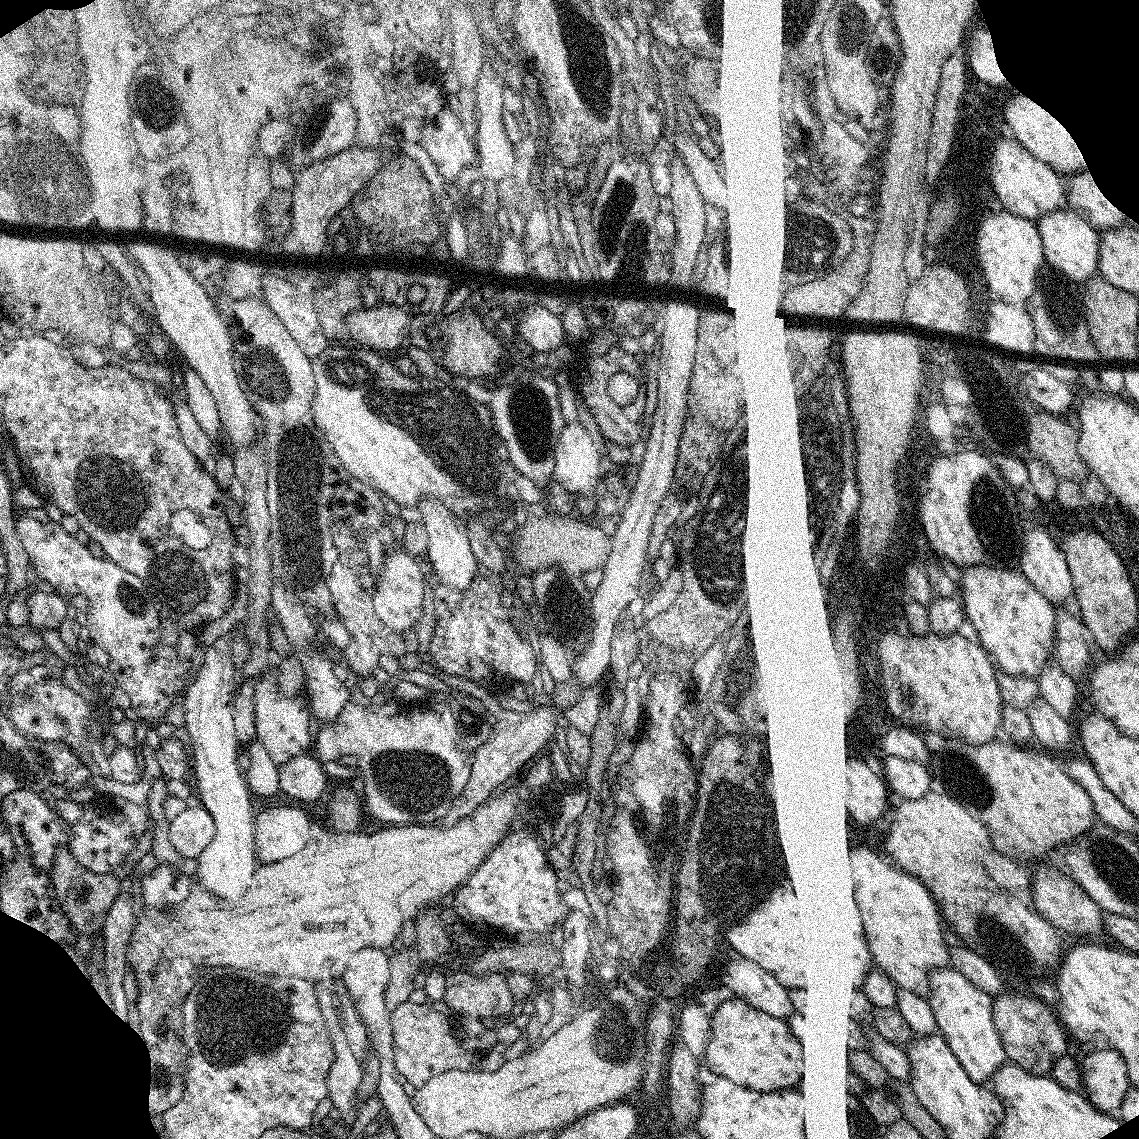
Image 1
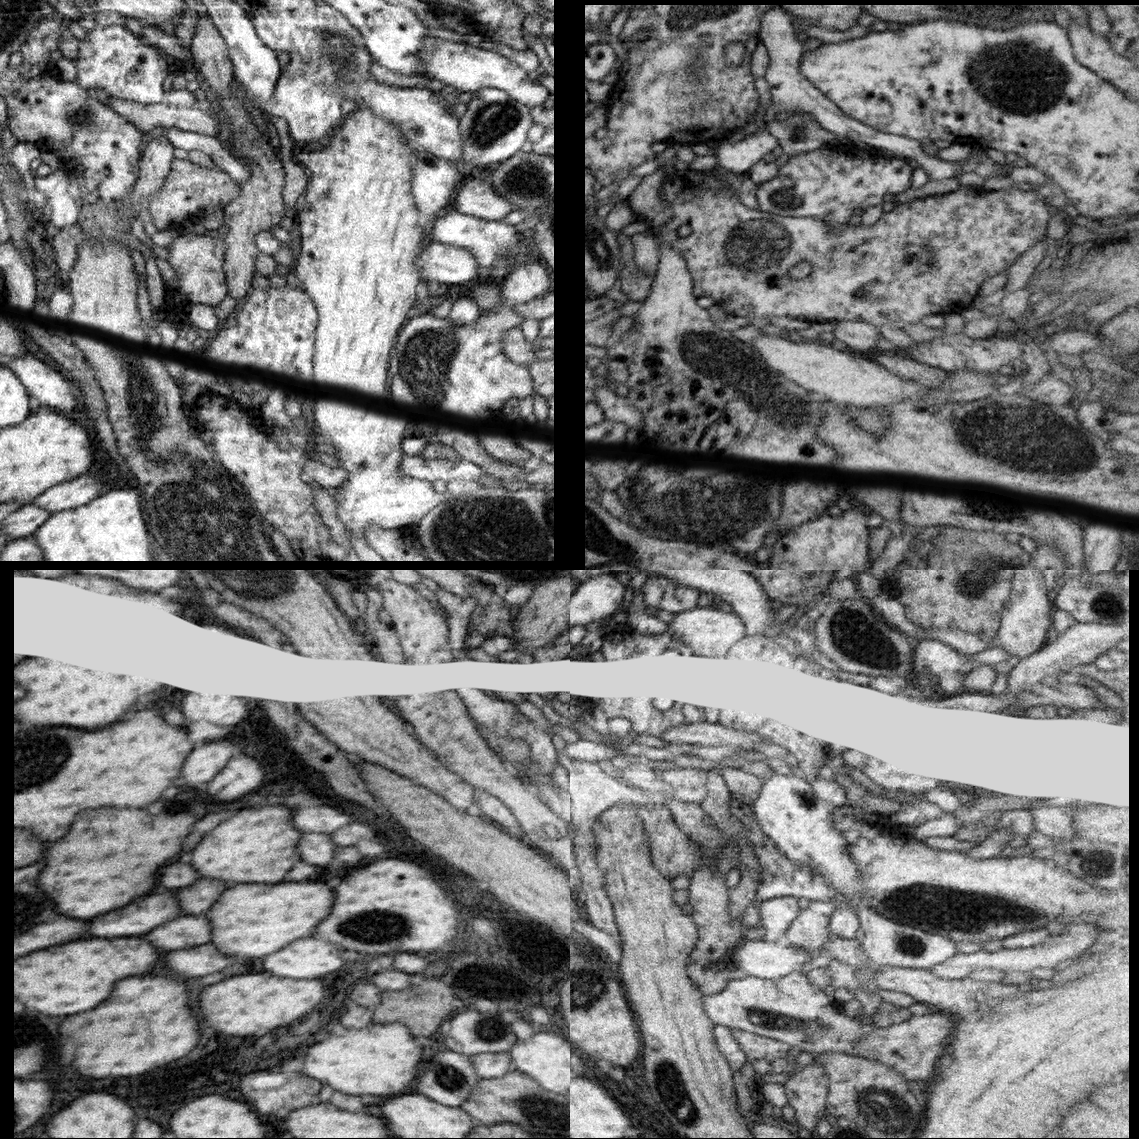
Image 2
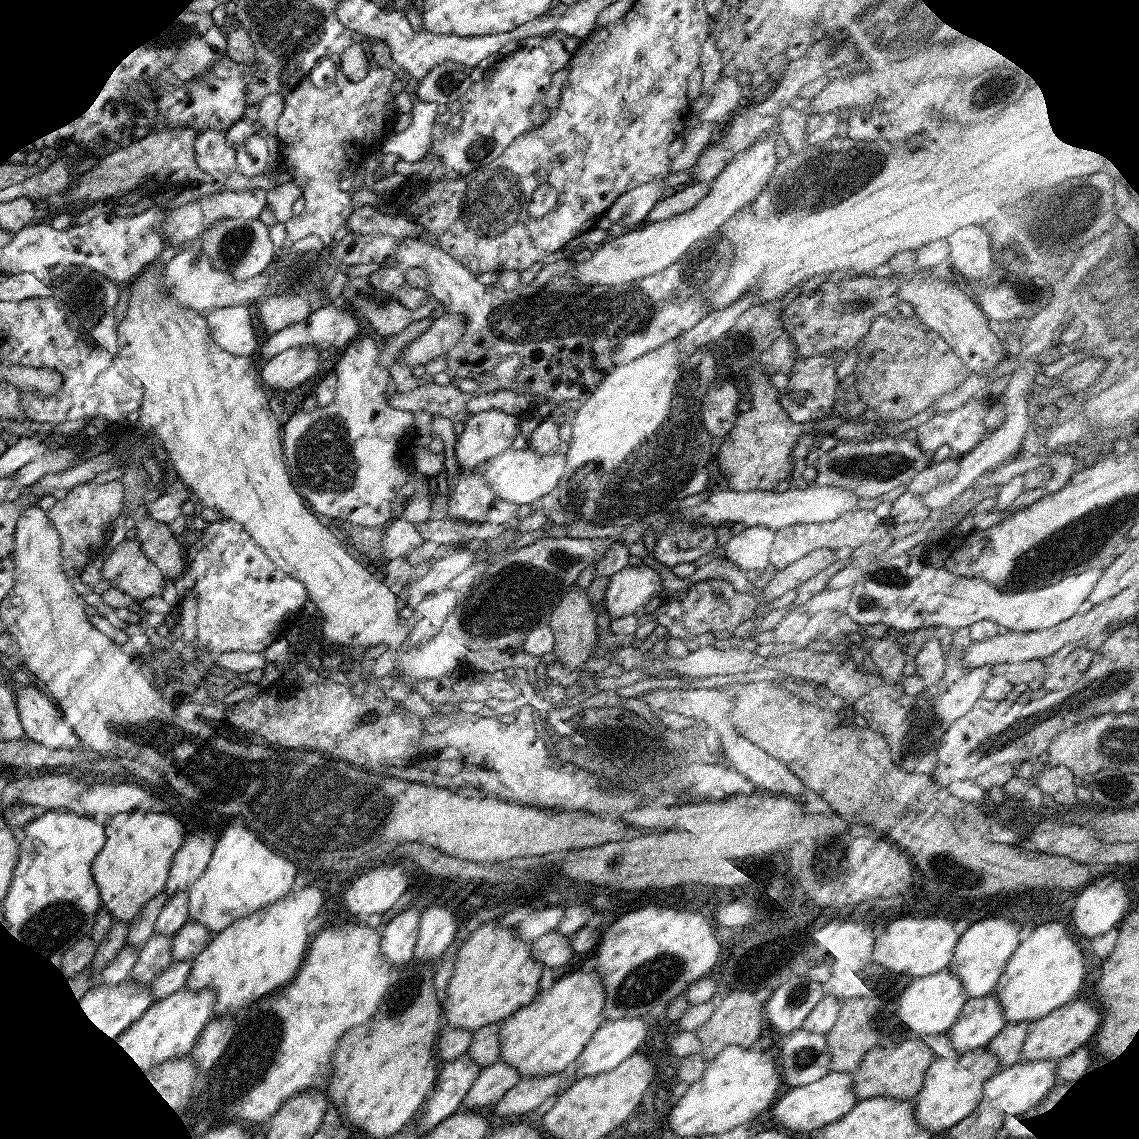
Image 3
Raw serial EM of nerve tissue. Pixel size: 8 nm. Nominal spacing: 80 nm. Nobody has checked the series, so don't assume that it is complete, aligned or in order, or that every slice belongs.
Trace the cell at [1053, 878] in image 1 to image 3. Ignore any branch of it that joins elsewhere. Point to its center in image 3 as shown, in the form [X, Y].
[292, 1126]

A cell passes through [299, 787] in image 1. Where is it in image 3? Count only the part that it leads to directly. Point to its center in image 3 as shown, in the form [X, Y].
[293, 368]

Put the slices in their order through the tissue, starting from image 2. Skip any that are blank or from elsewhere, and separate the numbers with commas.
2, 3, 1

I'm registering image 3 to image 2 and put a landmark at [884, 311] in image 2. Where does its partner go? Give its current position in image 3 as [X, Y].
[632, 173]

